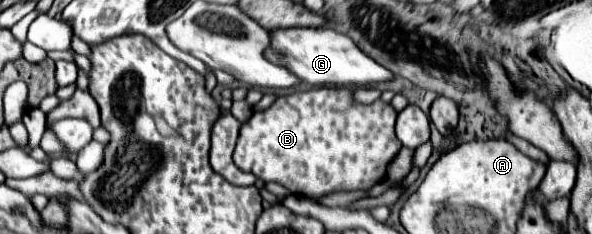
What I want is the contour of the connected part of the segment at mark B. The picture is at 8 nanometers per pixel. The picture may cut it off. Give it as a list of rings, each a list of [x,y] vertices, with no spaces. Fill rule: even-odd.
[[[318,87],[278,97],[268,109],[256,111],[240,129],[234,149],[234,163],[240,171],[252,173],[262,181],[274,181],[294,195],[318,199],[336,191],[370,191],[386,179],[388,165],[402,143],[394,133],[396,109],[390,103],[374,101],[370,105],[354,101],[352,87]]]

